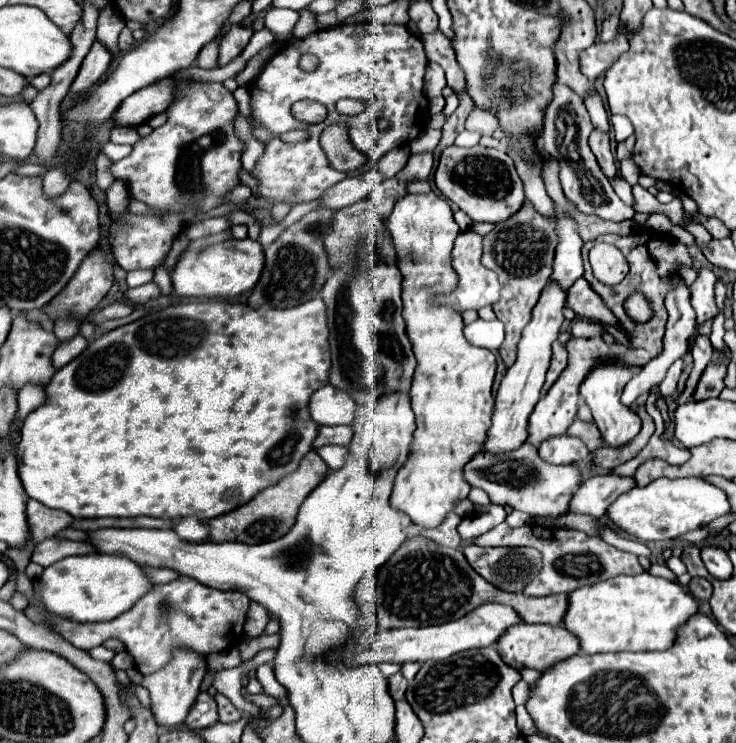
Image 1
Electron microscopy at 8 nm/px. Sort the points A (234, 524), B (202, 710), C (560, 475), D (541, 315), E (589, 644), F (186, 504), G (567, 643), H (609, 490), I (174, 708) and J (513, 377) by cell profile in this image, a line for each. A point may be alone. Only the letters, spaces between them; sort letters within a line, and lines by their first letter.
A
B
C
D J
E
F
G
H
I

